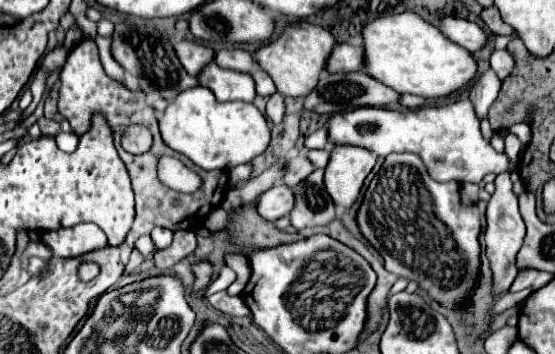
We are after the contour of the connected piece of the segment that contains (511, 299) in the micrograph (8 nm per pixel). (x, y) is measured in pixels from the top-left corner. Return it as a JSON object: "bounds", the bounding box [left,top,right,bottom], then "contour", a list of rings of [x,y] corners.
{"bounds":[490,288,532,317],"contour":[[[531,288],[524,289],[516,293],[507,292],[500,296],[496,301],[492,311],[490,312],[493,317],[496,317],[503,313],[504,311],[513,308],[518,302],[526,299],[532,293]]]}

